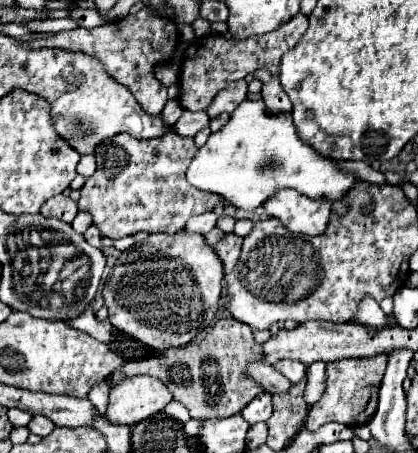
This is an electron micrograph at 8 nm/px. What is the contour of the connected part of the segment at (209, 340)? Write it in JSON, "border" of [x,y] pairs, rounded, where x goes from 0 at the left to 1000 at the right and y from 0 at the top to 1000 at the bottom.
{"border":[[[536,702],[517,706],[517,720],[498,728],[483,755],[407,768],[407,786],[364,786],[349,795],[321,795],[297,804],[301,830],[373,830],[383,834],[411,865],[416,883],[435,887],[464,927],[502,927],[502,923],[545,923],[608,883],[627,861],[622,848],[584,830],[584,812],[598,799],[617,799],[627,790],[622,759],[612,759],[603,742],[603,724],[560,706]]]}

